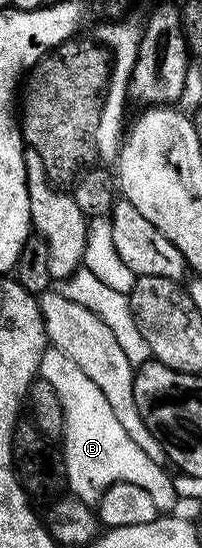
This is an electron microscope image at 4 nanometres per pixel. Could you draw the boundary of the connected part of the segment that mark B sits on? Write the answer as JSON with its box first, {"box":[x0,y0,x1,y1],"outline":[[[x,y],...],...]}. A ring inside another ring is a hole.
{"box":[39,348,178,504],"outline":[[[49,348],[41,358],[39,374],[56,388],[59,392],[59,404],[63,404],[63,461],[67,486],[72,497],[93,504],[109,486],[115,485],[116,482],[126,482],[139,485],[158,504],[178,501],[170,472],[165,471],[164,465],[151,460],[146,452],[127,436],[126,429],[116,420],[103,392],[82,369],[74,366],[73,361],[63,352]]]}

